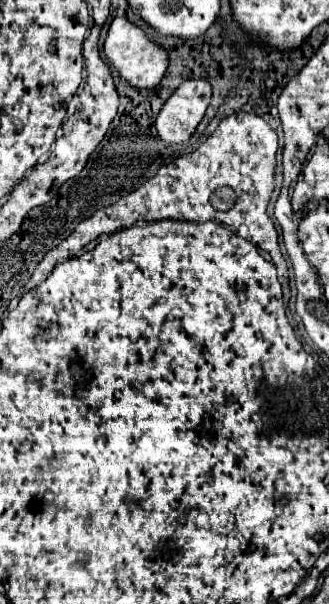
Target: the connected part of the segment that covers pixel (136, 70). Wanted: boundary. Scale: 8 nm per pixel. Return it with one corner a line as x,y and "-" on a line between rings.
115,18
111,22
105,44
103,44
103,52
109,60
109,64
119,74
119,78
129,82
137,90
155,88
167,70
167,52
163,48
159,48
155,42
151,42
137,26
133,26
125,18

